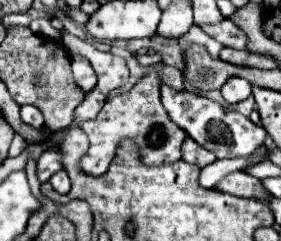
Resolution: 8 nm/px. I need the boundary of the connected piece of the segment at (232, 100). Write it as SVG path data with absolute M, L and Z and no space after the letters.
M232 77L222 87L222 97L228 105L236 105L252 95L252 85L248 81L242 81L240 77Z

